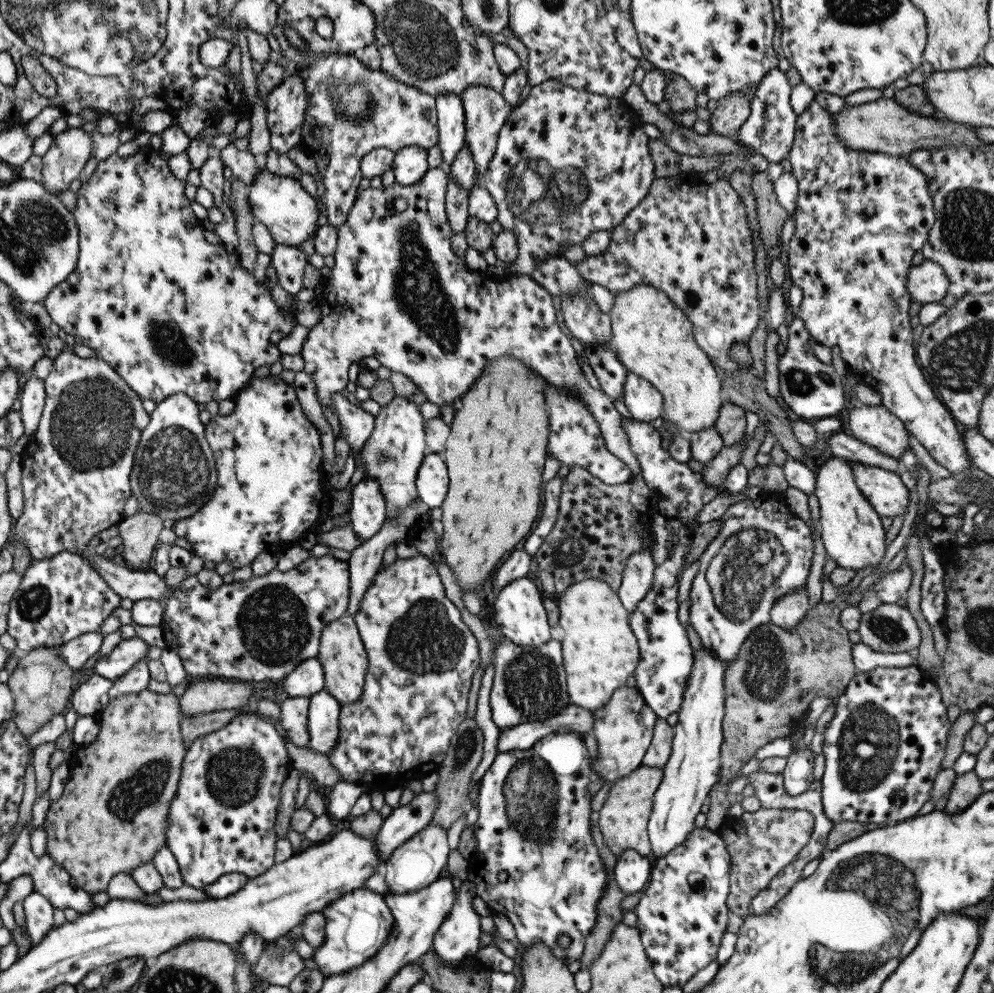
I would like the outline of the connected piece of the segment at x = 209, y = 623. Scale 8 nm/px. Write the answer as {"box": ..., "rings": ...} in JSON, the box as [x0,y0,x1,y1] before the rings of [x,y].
{"box":[161,555,351,684],"rings":[[[312,555],[308,560],[304,560],[302,564],[298,564],[296,568],[292,568],[287,572],[282,572],[276,568],[268,572],[268,574],[264,574],[264,576],[253,575],[250,580],[244,580],[244,582],[234,581],[232,584],[222,584],[222,586],[216,588],[216,590],[210,590],[210,588],[202,586],[197,580],[197,576],[190,575],[184,581],[180,582],[169,594],[168,602],[166,602],[166,606],[163,607],[161,629],[166,648],[176,652],[176,654],[180,656],[186,674],[190,677],[192,676],[193,680],[212,680],[214,678],[231,680],[232,678],[236,678],[236,680],[241,681],[266,681],[268,683],[280,684],[298,664],[301,664],[304,660],[319,656],[322,628],[324,628],[326,624],[338,620],[338,618],[347,612],[351,592],[349,572],[347,562],[337,560],[331,555],[322,556],[322,558],[315,558]]]}

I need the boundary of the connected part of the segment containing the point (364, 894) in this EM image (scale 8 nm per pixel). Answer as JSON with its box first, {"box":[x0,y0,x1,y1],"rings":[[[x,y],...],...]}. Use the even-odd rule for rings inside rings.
{"box":[312,889,394,977],"rings":[[[366,889],[344,894],[320,911],[326,919],[324,944],[316,948],[312,959],[325,977],[332,973],[350,971],[365,963],[372,955],[378,953],[378,949],[384,945],[386,937],[390,936],[394,927],[394,918],[384,895],[368,892]]]}

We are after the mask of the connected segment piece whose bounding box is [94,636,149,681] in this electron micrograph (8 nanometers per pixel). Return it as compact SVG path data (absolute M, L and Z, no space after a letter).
M137 636L122 639L109 654L103 656L94 666L95 674L114 681L124 676L136 662L144 660L148 653L148 644Z

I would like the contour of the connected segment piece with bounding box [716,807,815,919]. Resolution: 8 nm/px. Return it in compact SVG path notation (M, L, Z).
M760 808L755 812L744 811L740 818L726 816L716 832L726 842L728 854L730 854L730 890L727 898L729 912L738 914L740 918L746 918L751 912L751 904L754 896L764 891L777 874L790 864L798 856L798 852L808 844L812 831L814 830L815 818L811 812L794 809L767 809Z

